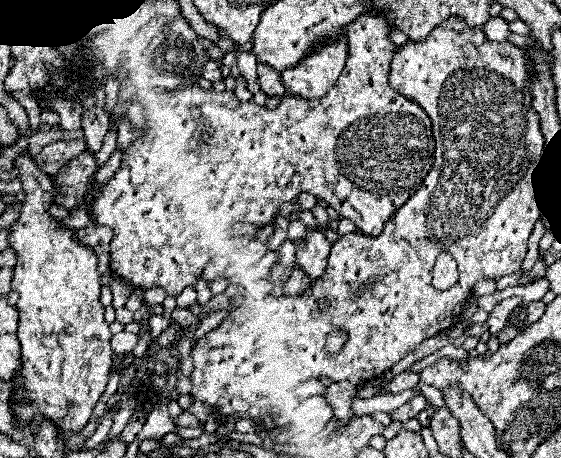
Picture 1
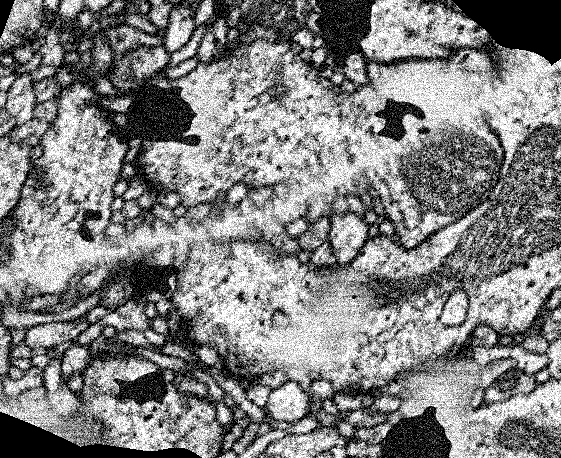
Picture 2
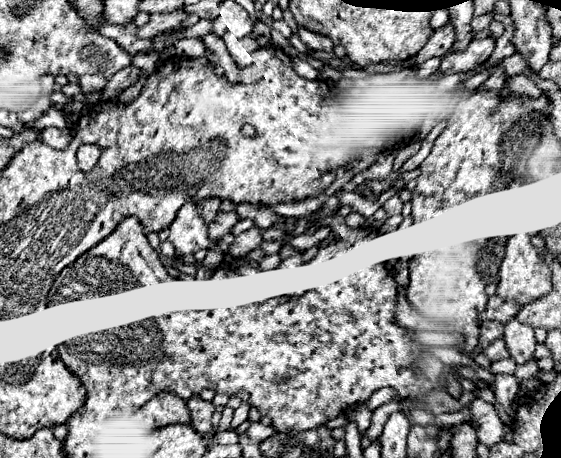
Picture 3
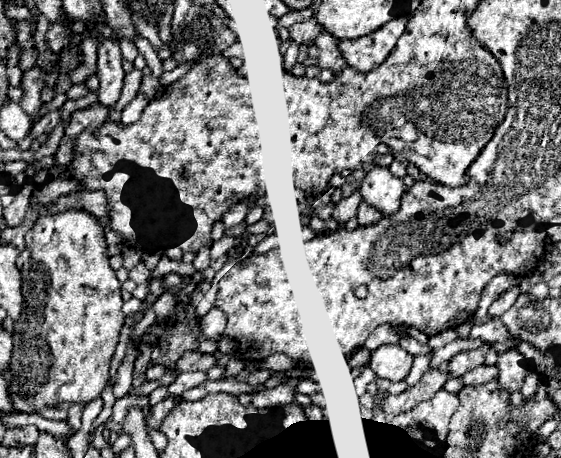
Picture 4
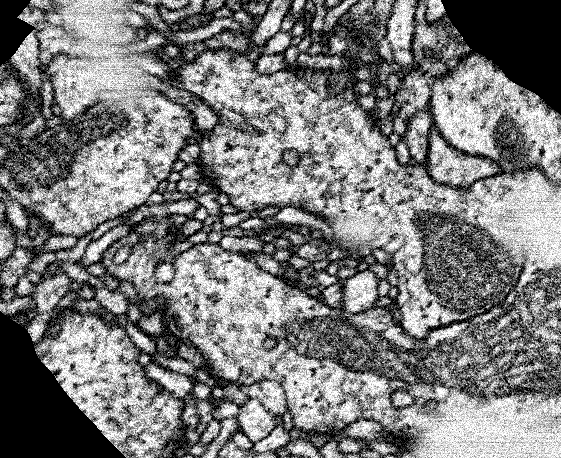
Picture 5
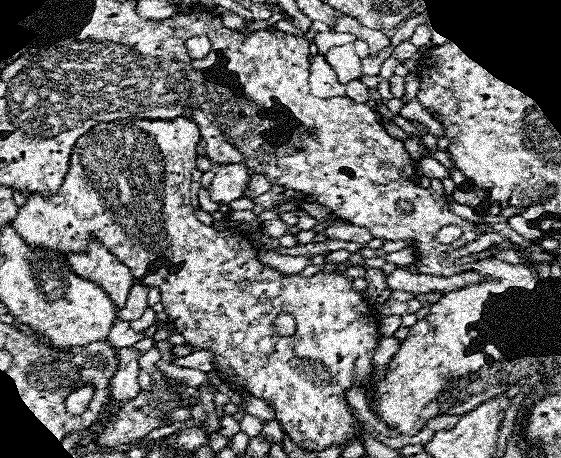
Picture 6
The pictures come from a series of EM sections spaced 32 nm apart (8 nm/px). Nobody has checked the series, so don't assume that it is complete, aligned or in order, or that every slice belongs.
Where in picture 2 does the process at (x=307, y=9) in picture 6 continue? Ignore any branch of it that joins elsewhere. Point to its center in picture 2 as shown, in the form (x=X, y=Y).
(x=375, y=436)

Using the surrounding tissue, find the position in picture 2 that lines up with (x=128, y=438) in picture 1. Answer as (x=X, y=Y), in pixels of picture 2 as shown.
(x=96, y=316)

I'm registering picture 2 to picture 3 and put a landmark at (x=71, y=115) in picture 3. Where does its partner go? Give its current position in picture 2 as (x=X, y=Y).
(x=464, y=359)

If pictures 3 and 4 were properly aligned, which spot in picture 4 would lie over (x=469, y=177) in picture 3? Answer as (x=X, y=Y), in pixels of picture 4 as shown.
(x=68, y=317)

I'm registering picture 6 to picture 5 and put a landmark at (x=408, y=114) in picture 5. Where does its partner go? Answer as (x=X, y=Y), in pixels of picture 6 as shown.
(x=138, y=322)

